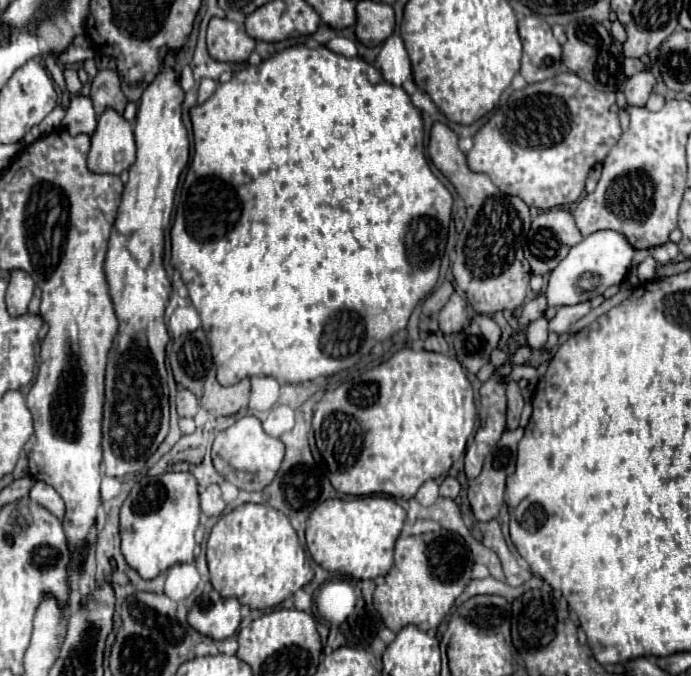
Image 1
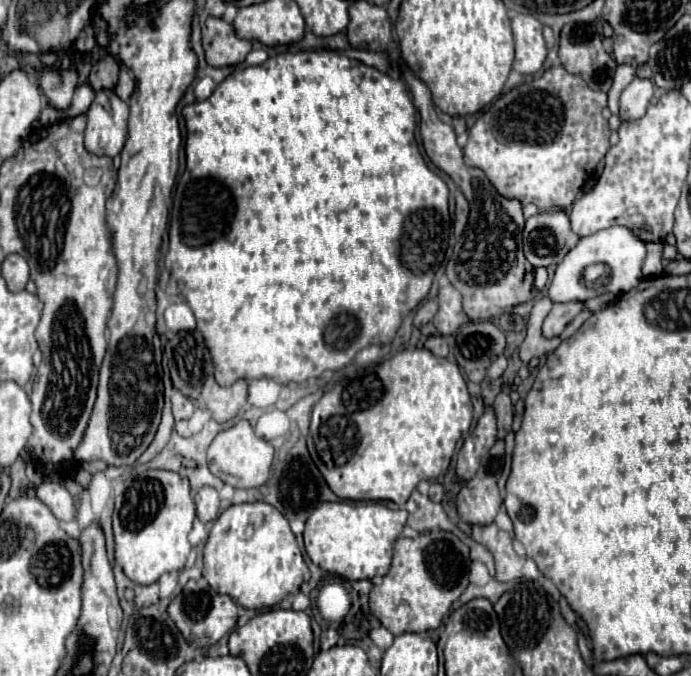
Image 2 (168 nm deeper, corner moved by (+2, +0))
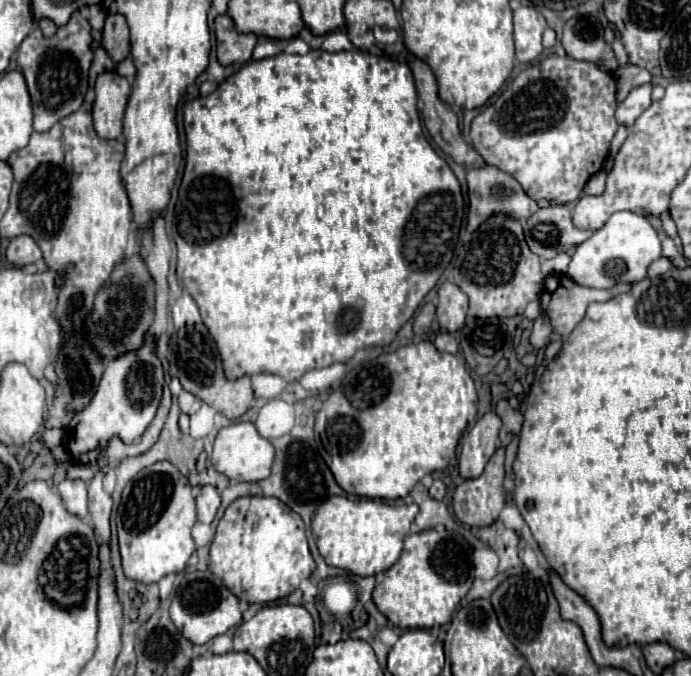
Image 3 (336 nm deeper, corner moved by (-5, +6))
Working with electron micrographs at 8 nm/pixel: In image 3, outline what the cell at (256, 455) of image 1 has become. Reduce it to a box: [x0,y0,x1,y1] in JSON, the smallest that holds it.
[212,423,274,481]

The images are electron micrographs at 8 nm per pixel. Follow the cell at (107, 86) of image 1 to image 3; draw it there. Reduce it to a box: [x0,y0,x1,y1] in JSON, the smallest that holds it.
[102,13,130,63]

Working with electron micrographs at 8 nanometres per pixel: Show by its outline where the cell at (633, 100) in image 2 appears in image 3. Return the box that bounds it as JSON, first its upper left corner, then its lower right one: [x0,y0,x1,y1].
[616,83,652,127]

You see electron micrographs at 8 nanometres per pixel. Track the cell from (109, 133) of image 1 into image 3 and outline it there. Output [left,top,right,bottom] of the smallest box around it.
[94,71,130,139]

